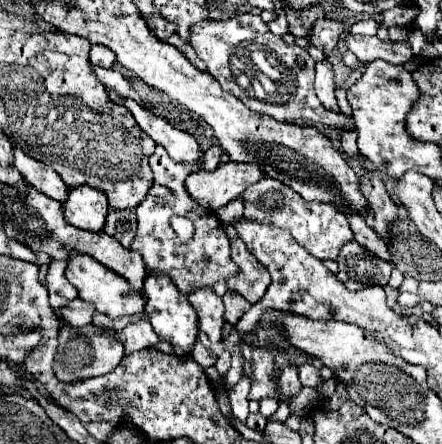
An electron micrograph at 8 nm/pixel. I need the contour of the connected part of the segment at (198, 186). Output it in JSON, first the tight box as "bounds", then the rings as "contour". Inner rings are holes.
{"bounds":[185,162,265,210],"contour":[[[227,162],[211,172],[197,170],[189,174],[185,184],[197,204],[217,210],[225,206],[225,202],[231,202],[233,196],[237,198],[245,190],[245,186],[261,178],[265,178],[265,172],[261,170],[261,166],[257,166],[257,162],[243,166],[233,166],[233,162]]]}

